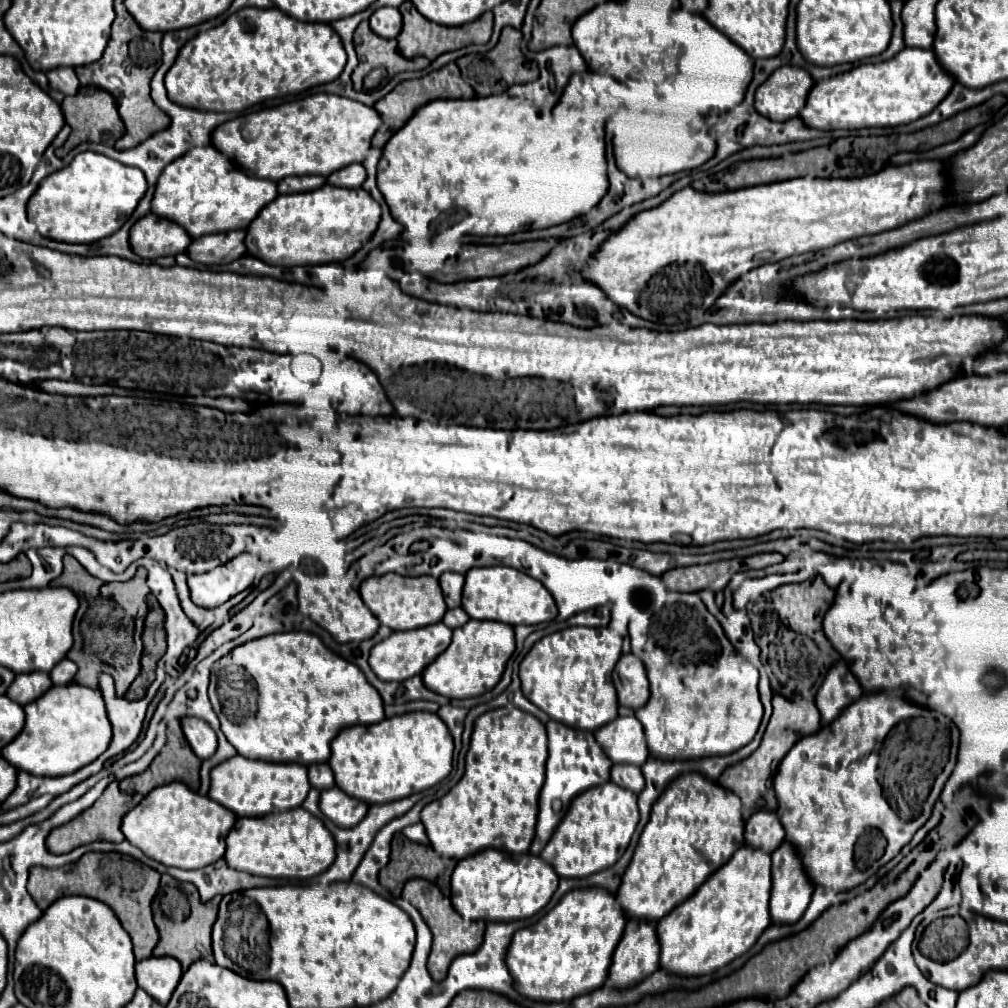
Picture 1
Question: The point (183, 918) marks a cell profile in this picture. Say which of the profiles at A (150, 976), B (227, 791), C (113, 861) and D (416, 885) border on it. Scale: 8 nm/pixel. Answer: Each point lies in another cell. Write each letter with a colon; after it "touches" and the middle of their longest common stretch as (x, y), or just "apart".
A: touches (173, 957)
B: apart
C: touches (153, 920)
D: apart

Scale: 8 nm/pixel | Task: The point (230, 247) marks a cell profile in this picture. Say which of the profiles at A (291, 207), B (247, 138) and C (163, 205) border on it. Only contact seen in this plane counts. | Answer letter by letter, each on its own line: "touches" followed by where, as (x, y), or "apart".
A: touches (244, 241)
B: apart
C: touches (218, 232)

